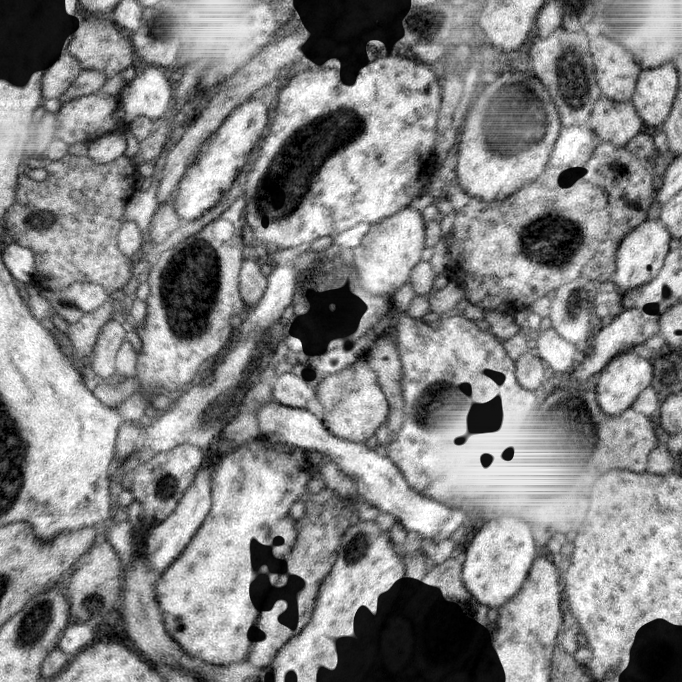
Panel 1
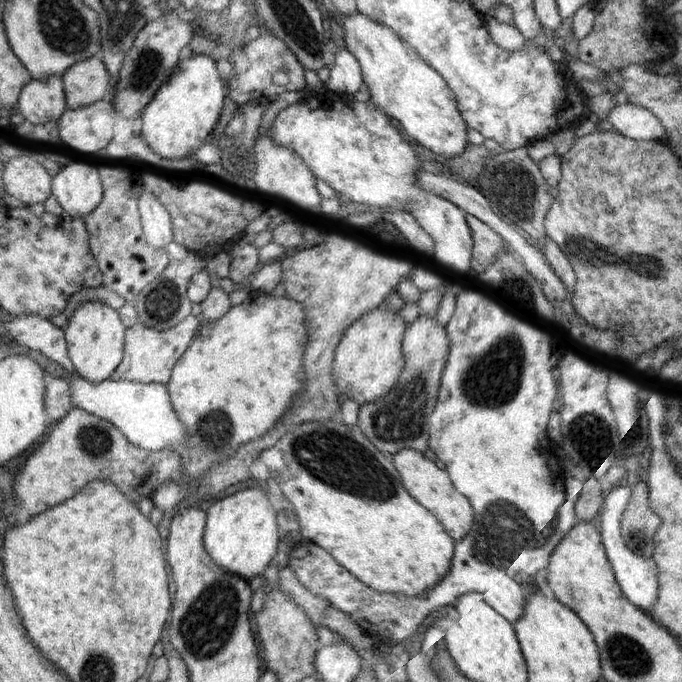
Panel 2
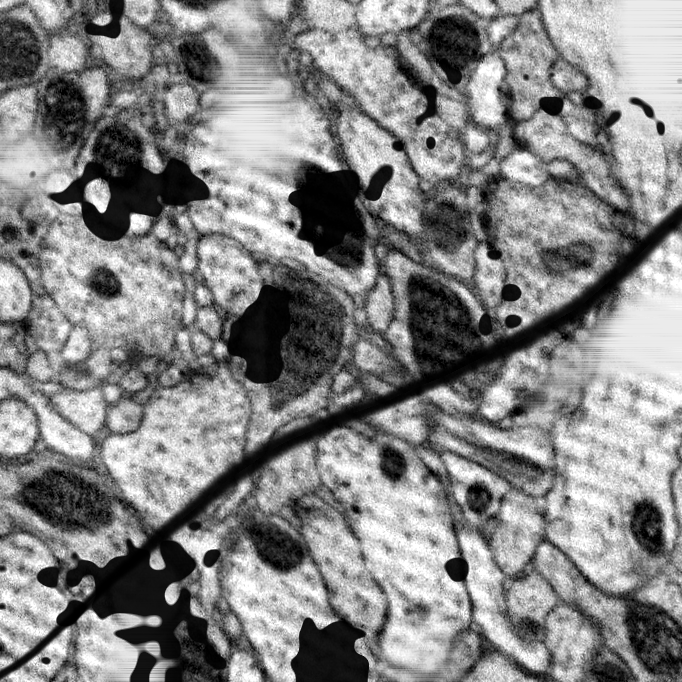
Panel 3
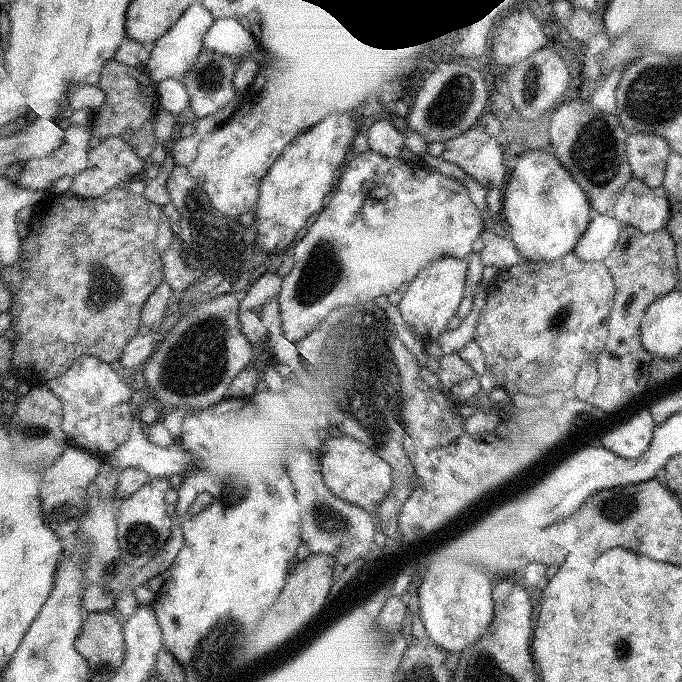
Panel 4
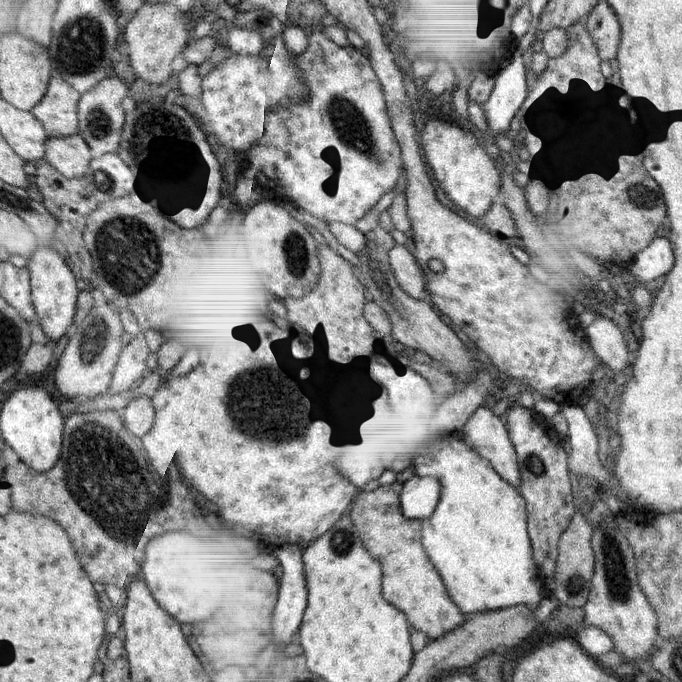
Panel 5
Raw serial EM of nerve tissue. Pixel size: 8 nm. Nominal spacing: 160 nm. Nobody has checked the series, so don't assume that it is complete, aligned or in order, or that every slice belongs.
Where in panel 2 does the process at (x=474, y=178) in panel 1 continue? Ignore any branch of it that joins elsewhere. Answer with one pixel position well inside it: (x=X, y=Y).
(x=181, y=115)

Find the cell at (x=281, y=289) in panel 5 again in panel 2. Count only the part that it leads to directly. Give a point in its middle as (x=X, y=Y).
(x=284, y=181)

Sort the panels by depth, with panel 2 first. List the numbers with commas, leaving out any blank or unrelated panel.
2, 4, 3, 1, 5

